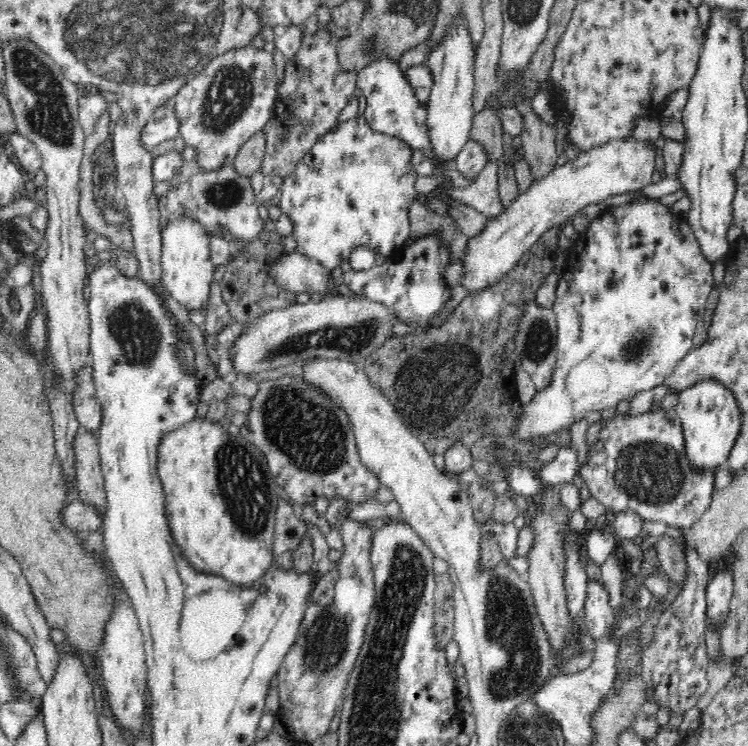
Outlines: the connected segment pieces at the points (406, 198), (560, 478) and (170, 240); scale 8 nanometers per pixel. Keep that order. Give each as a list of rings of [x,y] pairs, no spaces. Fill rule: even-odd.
[[[363,116],[346,120],[336,127],[335,131],[329,131],[324,136],[320,136],[318,142],[312,145],[310,150],[302,157],[302,160],[298,162],[294,172],[283,178],[283,183],[278,189],[280,205],[276,213],[286,214],[292,220],[293,236],[296,238],[296,253],[308,256],[311,260],[316,260],[326,266],[326,269],[332,270],[337,266],[340,267],[342,262],[348,259],[355,249],[360,247],[370,248],[375,255],[380,254],[382,256],[388,256],[390,252],[394,252],[394,248],[402,247],[402,244],[407,241],[411,229],[408,210],[410,210],[410,204],[416,200],[414,184],[416,184],[417,173],[410,162],[411,156],[412,148],[409,144],[396,136],[390,136],[370,128]]]
[[[570,445],[561,446],[553,461],[536,465],[536,473],[544,484],[570,483],[573,476],[577,474],[576,458],[578,454],[574,448]]]
[[[174,219],[161,236],[162,284],[172,298],[188,311],[204,310],[210,300],[216,262],[211,259],[209,237],[204,227],[194,219]]]

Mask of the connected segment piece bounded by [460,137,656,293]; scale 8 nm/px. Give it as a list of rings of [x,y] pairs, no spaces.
[[[629,137],[622,140],[608,140],[606,144],[598,145],[588,151],[580,151],[573,161],[568,160],[563,165],[555,166],[550,174],[534,180],[530,187],[520,193],[508,207],[504,207],[497,217],[487,217],[486,226],[482,232],[468,240],[468,248],[464,255],[466,274],[460,280],[460,286],[469,290],[470,293],[490,288],[497,284],[505,274],[516,268],[524,254],[550,228],[563,224],[569,216],[573,217],[577,211],[588,204],[598,203],[624,192],[641,191],[644,186],[652,182],[654,160],[656,160],[654,156],[656,156],[656,150],[654,146],[648,146],[648,142],[638,142],[637,139]]]

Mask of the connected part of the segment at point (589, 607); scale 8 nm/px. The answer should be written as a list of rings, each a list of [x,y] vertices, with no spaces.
[[[589,580],[581,630],[597,639],[612,628],[615,610],[610,606],[609,592],[600,580]]]

